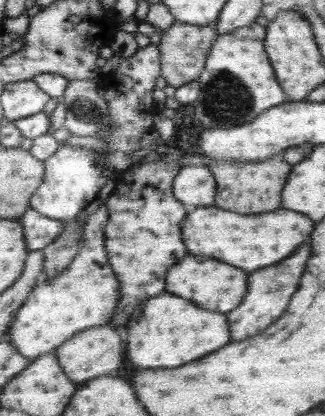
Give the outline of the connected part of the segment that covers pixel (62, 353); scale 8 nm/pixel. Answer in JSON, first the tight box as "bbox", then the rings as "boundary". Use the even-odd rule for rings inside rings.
{"bbox":[55,325,126,382],"boundary":[[[110,325],[90,327],[85,331],[77,332],[72,339],[58,347],[55,354],[62,368],[65,369],[66,376],[74,382],[88,382],[92,378],[112,374],[114,370],[122,368],[126,360],[126,354],[122,350],[122,338]]]}

